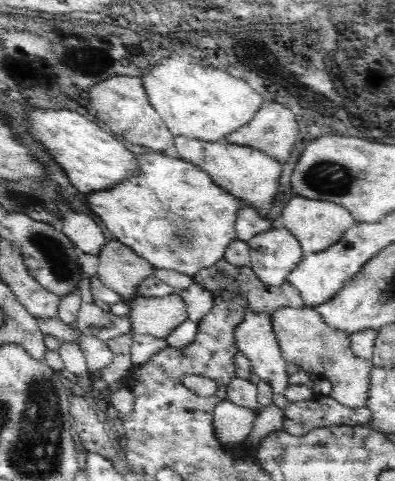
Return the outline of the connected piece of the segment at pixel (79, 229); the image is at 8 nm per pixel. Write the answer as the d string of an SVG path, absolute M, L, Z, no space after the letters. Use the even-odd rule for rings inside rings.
M68 211L64 217L60 217L64 224L64 233L74 242L74 245L82 252L98 256L100 249L108 242L100 225L92 218L94 214L76 213Z

